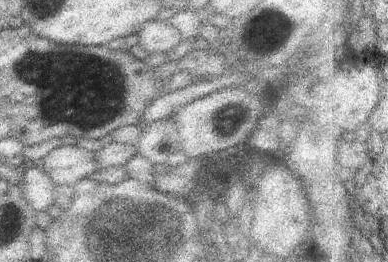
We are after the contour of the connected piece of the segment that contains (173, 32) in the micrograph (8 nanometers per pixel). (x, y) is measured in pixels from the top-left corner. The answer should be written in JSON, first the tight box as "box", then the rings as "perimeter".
{"box":[139,20,182,54],"perimeter":[[[150,20],[139,32],[140,43],[150,54],[166,54],[175,50],[181,40],[182,34],[175,28],[173,23],[161,20]]]}

